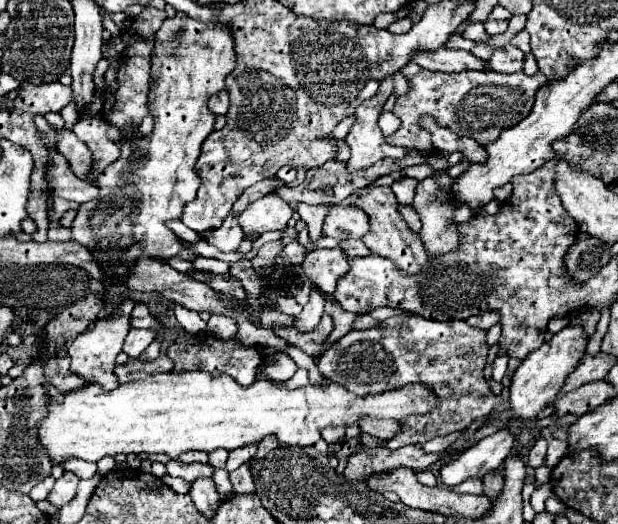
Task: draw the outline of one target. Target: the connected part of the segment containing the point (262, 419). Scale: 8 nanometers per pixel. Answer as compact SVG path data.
M187 371L187 373L155 373L145 379L123 383L113 391L103 389L93 383L87 387L71 389L63 393L63 403L49 401L47 415L37 423L37 437L41 447L49 453L53 465L65 463L73 457L97 463L101 457L115 457L119 453L167 453L171 459L179 459L185 451L207 451L211 453L217 447L233 451L247 443L261 441L263 437L275 433L283 445L315 445L321 439L321 429L327 425L353 425L361 417L373 419L395 419L403 421L411 413L427 413L435 403L435 397L423 389L423 385L409 385L391 393L381 393L379 397L355 397L347 393L341 385L327 383L323 387L307 385L301 389L277 387L275 381L255 381L249 387L241 387L237 381L225 375L209 375L205 371Z

